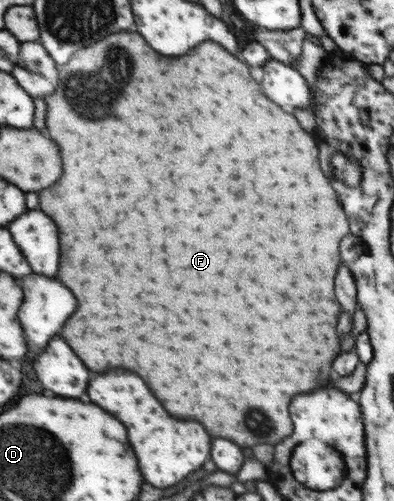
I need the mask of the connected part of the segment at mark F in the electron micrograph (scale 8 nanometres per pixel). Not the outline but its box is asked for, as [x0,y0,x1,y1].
[41,31,349,447]

